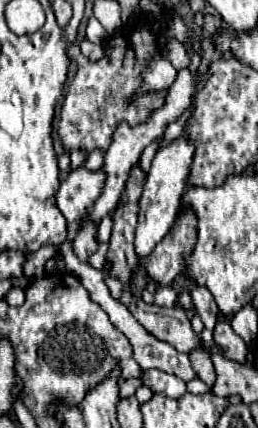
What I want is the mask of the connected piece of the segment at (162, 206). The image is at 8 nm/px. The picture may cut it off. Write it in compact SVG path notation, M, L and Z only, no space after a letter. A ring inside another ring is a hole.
M181 136L157 152L151 170L147 172L149 176L145 180L145 190L139 202L139 224L135 234L135 250L141 258L145 258L151 252L153 242L155 244L161 242L161 238L169 232L169 228L173 226L175 218L183 208L181 196L185 194L187 188L189 168L193 164L193 152L195 152L193 140L185 140L185 136Z

